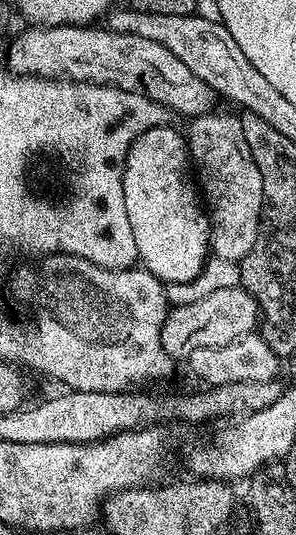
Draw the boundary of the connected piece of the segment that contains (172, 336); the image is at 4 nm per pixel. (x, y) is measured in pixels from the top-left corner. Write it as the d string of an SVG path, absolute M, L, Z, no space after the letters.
M241 285L220 287L220 291L212 291L212 295L196 299L196 303L173 306L162 324L160 343L170 357L186 359L192 351L196 351L196 347L224 347L224 343L232 343L255 332L259 325L258 304L248 290Z

